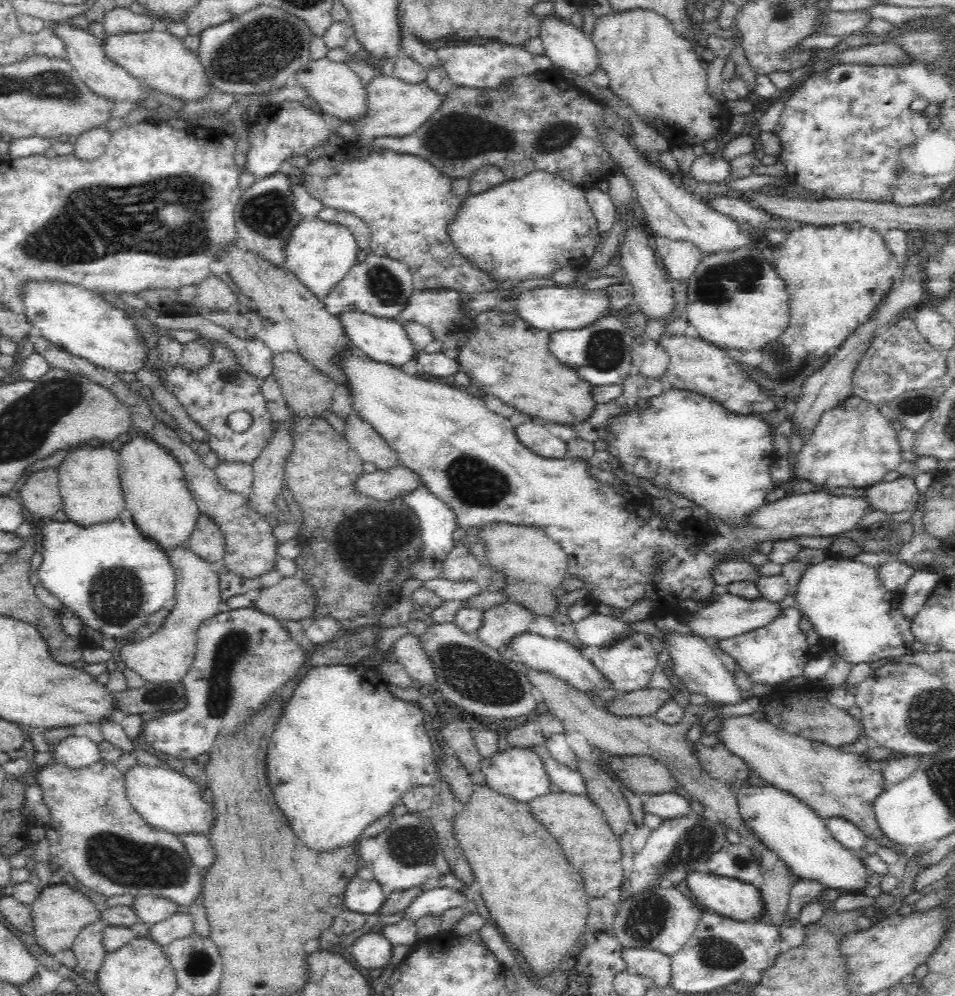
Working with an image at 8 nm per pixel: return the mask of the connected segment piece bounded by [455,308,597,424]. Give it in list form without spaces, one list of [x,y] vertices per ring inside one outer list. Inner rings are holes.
[[[492,308],[474,315],[474,319],[475,326],[468,342],[459,348],[455,357],[471,379],[471,383],[481,392],[498,397],[502,402],[514,406],[528,416],[537,416],[558,424],[580,424],[594,414],[597,402],[592,397],[593,385],[550,353],[550,332],[531,328],[523,318],[516,315],[516,311],[504,313]]]

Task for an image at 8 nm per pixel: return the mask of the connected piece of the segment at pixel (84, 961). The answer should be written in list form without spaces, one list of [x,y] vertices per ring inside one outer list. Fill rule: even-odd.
[[[98,920],[81,928],[71,946],[77,959],[76,970],[97,972],[102,966],[107,953],[102,944],[105,925],[102,920]]]

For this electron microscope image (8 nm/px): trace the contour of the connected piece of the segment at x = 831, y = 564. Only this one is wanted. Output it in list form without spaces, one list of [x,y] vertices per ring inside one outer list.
[[[829,556],[821,564],[811,564],[803,573],[795,591],[795,603],[800,614],[807,616],[820,635],[822,645],[833,647],[852,666],[860,663],[873,663],[884,658],[900,658],[910,654],[916,637],[911,631],[911,619],[902,614],[899,594],[886,590],[877,576],[877,568],[855,562],[852,558]]]

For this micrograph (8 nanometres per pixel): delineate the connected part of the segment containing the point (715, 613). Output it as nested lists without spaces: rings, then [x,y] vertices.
[[[729,593],[718,596],[714,601],[704,604],[703,608],[693,612],[687,623],[694,635],[706,638],[712,637],[718,640],[732,638],[737,634],[744,634],[756,628],[762,628],[770,624],[778,614],[782,614],[780,604],[764,599],[747,600]]]

